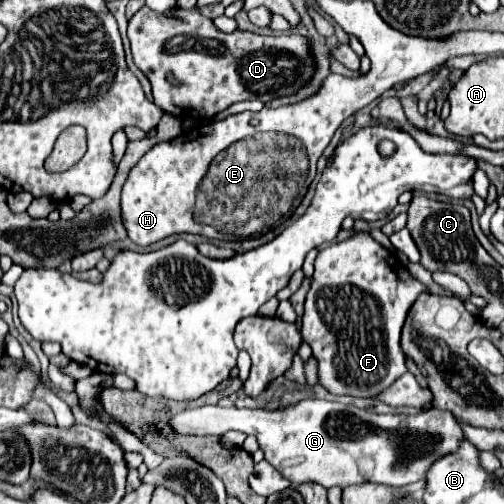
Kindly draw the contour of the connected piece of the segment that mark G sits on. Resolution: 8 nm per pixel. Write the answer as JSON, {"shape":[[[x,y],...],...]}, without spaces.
{"shape":[[[303,399],[285,409],[239,409],[239,407],[219,407],[205,405],[197,409],[187,409],[171,419],[171,427],[177,433],[191,435],[223,435],[227,431],[243,431],[257,437],[261,451],[265,453],[265,461],[271,463],[291,485],[303,483],[319,483],[325,489],[331,487],[351,487],[361,483],[383,483],[383,485],[409,485],[425,477],[429,467],[445,457],[447,453],[455,453],[465,441],[465,433],[453,413],[431,407],[429,411],[421,411],[417,415],[381,415],[369,409],[357,409],[355,405],[343,405],[337,401],[323,399]]]}

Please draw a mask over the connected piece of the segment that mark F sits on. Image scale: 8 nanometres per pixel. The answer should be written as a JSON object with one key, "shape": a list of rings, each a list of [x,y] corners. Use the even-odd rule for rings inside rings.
{"shape":[[[355,233],[347,241],[321,249],[315,259],[315,273],[307,293],[301,327],[301,337],[317,359],[319,383],[333,395],[377,397],[403,373],[407,373],[405,353],[401,347],[401,329],[415,297],[423,291],[425,285],[413,279],[405,265],[367,233]],[[373,315],[379,315],[379,323],[373,321]]]}

